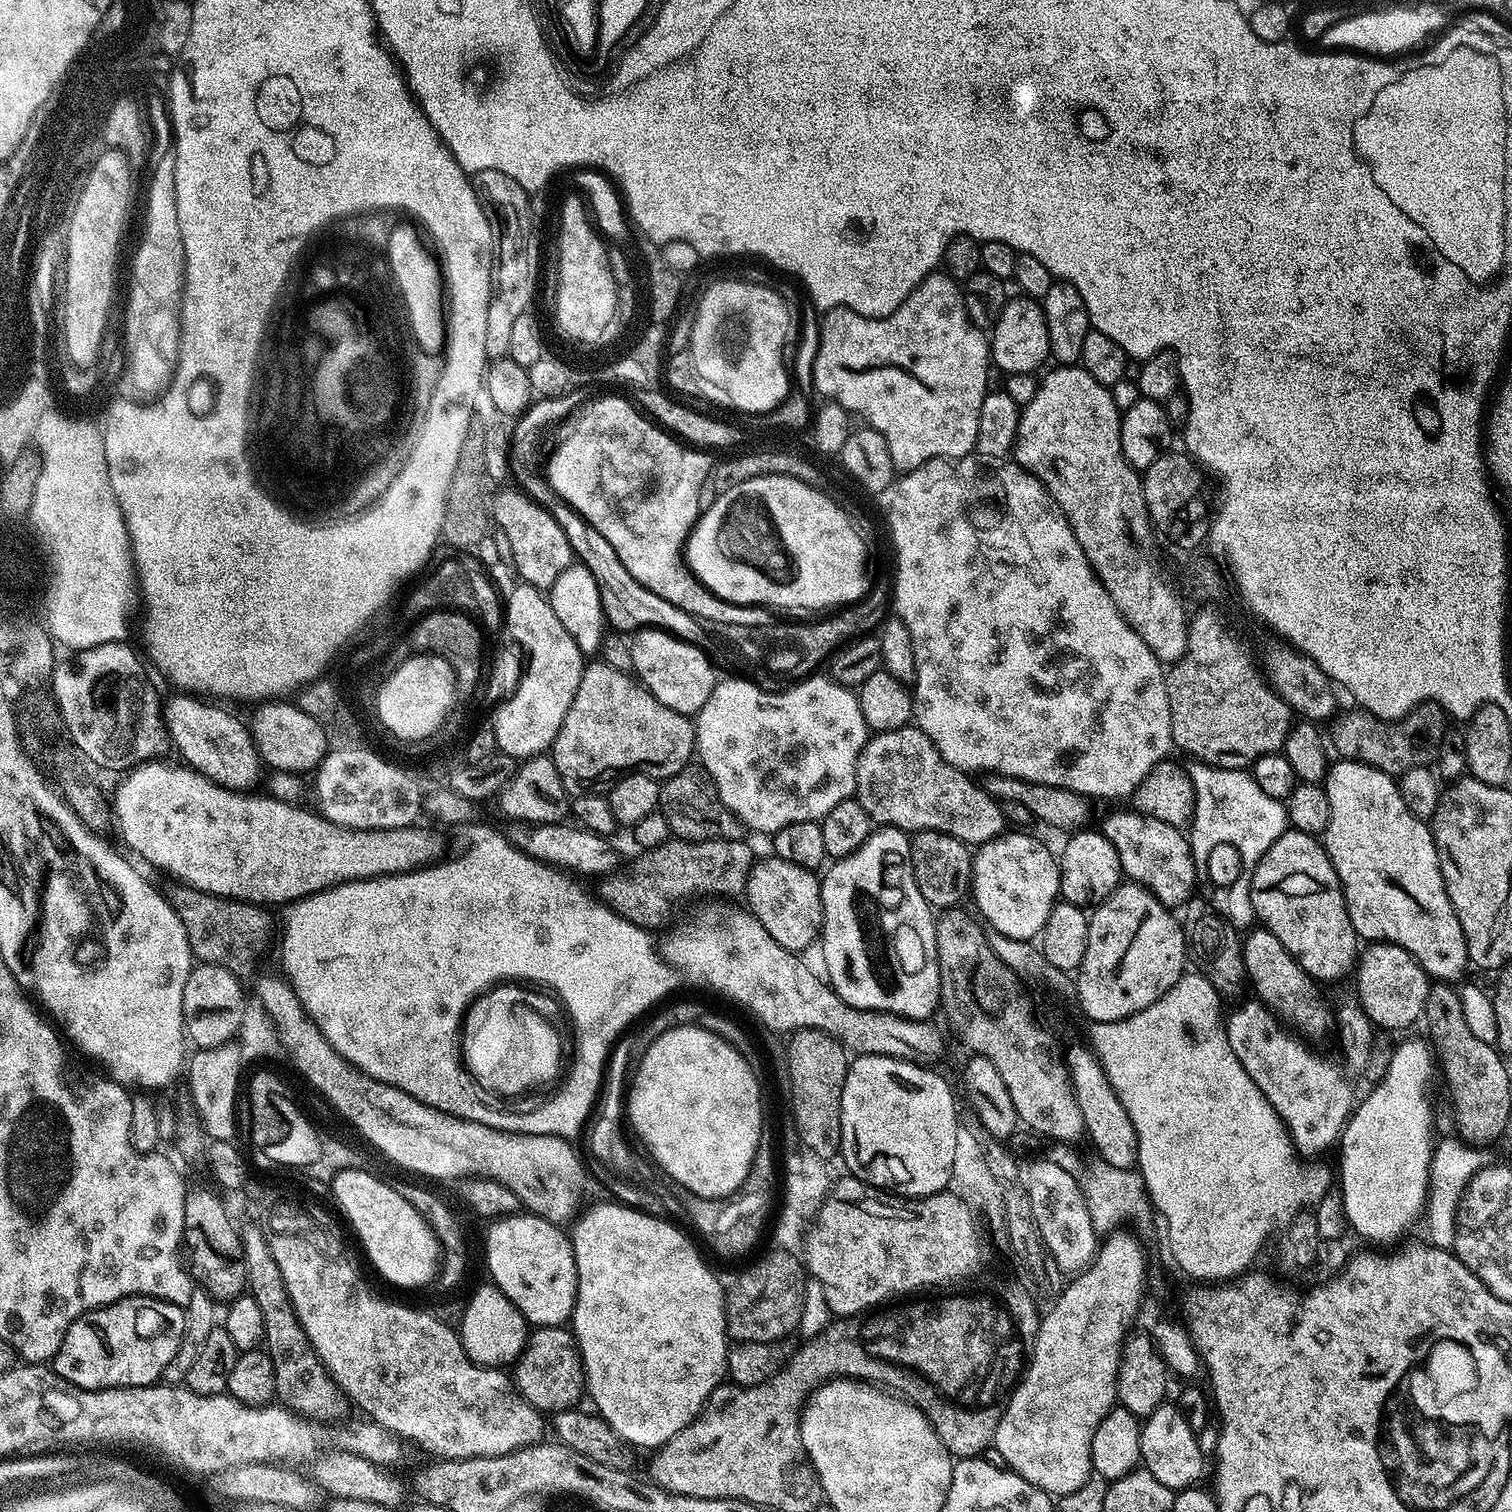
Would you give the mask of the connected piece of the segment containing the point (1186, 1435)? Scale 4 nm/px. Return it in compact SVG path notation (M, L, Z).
M1159 1404L1143 1421L1140 1429L1140 1458L1143 1467L1154 1474L1162 1486L1179 1490L1193 1487L1199 1481L1196 1479L1204 1472L1204 1452L1200 1449L1201 1437L1192 1429L1184 1409L1172 1404Z

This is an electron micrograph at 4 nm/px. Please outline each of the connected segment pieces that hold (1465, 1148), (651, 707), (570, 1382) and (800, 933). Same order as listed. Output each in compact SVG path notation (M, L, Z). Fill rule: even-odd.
M1444 1138L1435 1145L1432 1153L1426 1221L1431 1247L1452 1250L1455 1246L1456 1216L1464 1192L1471 1180L1489 1163L1483 1147L1469 1144L1459 1138ZM1441 1143L1441 1144L1440 1144Z
M600 658L593 660L593 664L585 663L574 702L570 702L550 749L558 778L569 797L583 796L611 768L644 772L661 782L679 774L696 752L695 723L678 710L662 706L629 673L616 670Z
M537 1327L528 1337L514 1365L517 1392L541 1414L555 1414L575 1409L586 1392L584 1359L576 1347L576 1337L567 1327Z
M775 854L769 860L757 859L748 876L745 895L748 896L747 911L762 922L766 934L778 946L786 946L786 950L800 954L803 948L819 941L824 927L824 906L820 893L821 877L811 868L794 866L794 862L786 862Z

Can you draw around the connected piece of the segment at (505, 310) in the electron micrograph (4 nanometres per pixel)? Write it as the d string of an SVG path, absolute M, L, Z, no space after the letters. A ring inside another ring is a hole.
M482 170L471 177L480 205L488 215L495 241L494 248L506 256L504 264L494 268L494 287L490 298L490 310L486 310L486 354L489 358L504 358L510 350L510 337L518 314L529 311L536 296L536 279L540 276L540 252L532 237L532 212L528 209L529 193L514 178L502 174L502 170Z

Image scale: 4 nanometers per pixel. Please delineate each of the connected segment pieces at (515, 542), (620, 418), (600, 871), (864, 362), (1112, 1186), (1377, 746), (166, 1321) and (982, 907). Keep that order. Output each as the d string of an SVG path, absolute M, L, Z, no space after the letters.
M523 491L499 492L491 497L490 516L495 527L506 534L507 541L510 542L511 567L516 567L523 583L533 584L541 590L551 589L558 574L562 574L562 570L574 563L572 547L562 526L558 526L552 515Z
M620 394L592 398L575 410L568 433L561 438L560 445L553 450L548 462L546 460L548 487L557 492L573 512L594 526L594 530L598 530L598 534L602 534L610 546L614 546L614 554L618 554L622 566L626 566L626 570L630 570L630 574L634 574L634 578L642 582L646 590L654 590L654 594L658 594L658 598L666 598L670 606L686 610L686 614L708 626L733 624L753 630L767 629L774 620L773 613L767 607L732 604L716 596L701 580L697 580L686 563L688 535L700 519L700 495L712 471L713 457L708 457L711 455L707 451L685 446L677 437L642 414L633 401L632 405L623 398Z
M520 822L513 827L516 829L510 832L510 838L517 847L524 849L528 855L535 857L536 860L543 860L545 863L569 870L581 877L600 876L599 878L607 878L613 875L619 869L616 867L620 864L619 854L612 849L613 841L589 832L586 828L569 824L561 822L529 826Z
M943 271L933 272L911 292L906 302L902 302L902 306L898 306L898 310L894 310L894 314L881 320L854 314L854 310L849 308L830 308L821 316L824 317L820 320L820 341L816 344L816 357L812 360L812 380L816 383L817 390L824 395L825 401L841 404L853 417L861 416L864 419L861 421L866 422L867 427L882 434L882 438L886 438L886 446L890 450L892 463L901 473L913 472L927 460L959 458L969 455L975 449L978 438L978 414L982 410L982 402L988 397L990 391L990 385L988 385L990 340L985 329L978 327L968 316L964 305L964 293L957 281Z
M1051 1141L1047 1146L1045 1161L1055 1163L1079 1179L1097 1235L1102 1236L1119 1229L1120 1222L1128 1218L1136 1216L1142 1220L1152 1214L1145 1182L1137 1169L1112 1167L1104 1161L1099 1161L1096 1166L1086 1167L1083 1166L1073 1145Z
M1419 704L1407 716L1394 721L1383 720L1363 710L1355 711L1348 712L1345 716L1337 715L1331 725L1330 744L1331 747L1332 744L1336 747L1335 755L1345 760L1369 764L1393 778L1399 778L1411 768L1431 765L1440 753L1444 733L1450 728L1446 713L1439 704Z
M124 1296L118 1302L79 1316L70 1330L66 1330L66 1338L62 1338L62 1346L58 1346L52 1356L50 1367L62 1378L66 1378L66 1382L86 1390L150 1386L163 1377L164 1371L178 1354L178 1346L183 1337L184 1309L181 1305L153 1296Z
M1005 831L1003 834L996 836L992 840L987 840L986 843L979 845L979 847L975 849L972 857L972 887L970 889L970 894L972 898L976 898L976 906L984 914L985 918L988 919L986 922L989 927L992 927L999 934L1004 934L1008 938L1032 942L1039 937L1040 932L1046 926L1046 918L1050 918L1050 910L1058 902L1058 897L1060 896L1060 865L1055 851L1051 852L1051 850L1048 849L1038 837L1027 836L1024 832L1027 831Z

